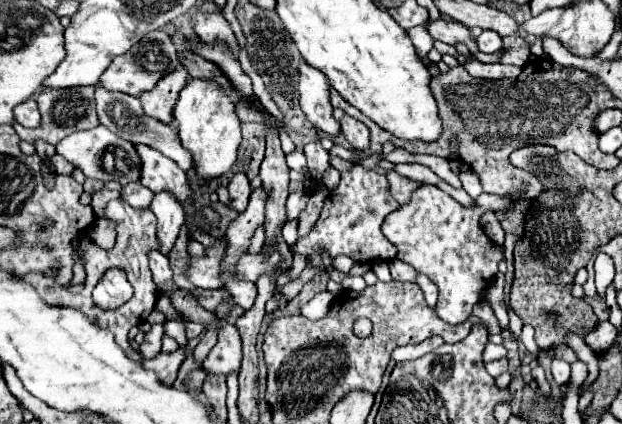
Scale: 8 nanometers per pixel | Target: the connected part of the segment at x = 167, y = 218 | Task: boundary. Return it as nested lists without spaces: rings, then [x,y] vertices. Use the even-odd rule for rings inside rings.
[[[163,191],[163,193],[155,195],[155,199],[151,203],[151,211],[157,215],[159,251],[165,253],[165,257],[169,257],[171,249],[175,247],[181,225],[185,221],[183,207],[177,203],[177,199],[171,193]]]

